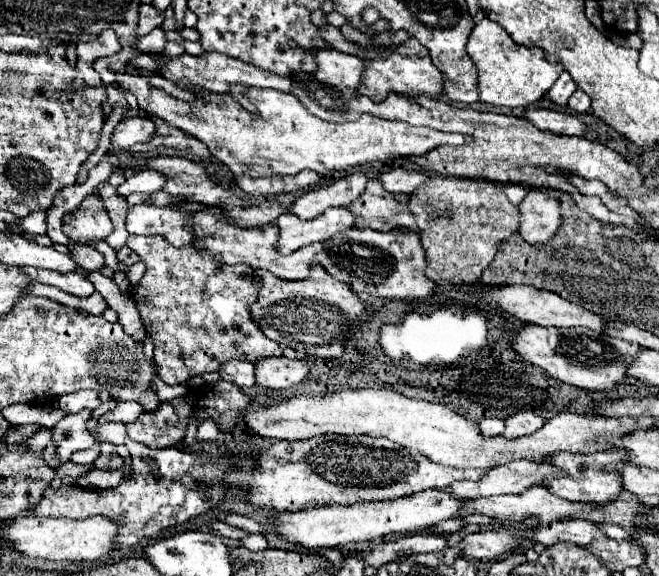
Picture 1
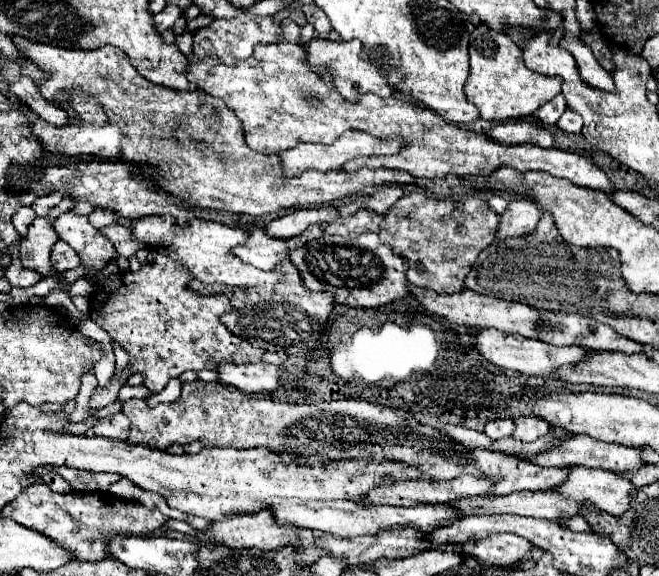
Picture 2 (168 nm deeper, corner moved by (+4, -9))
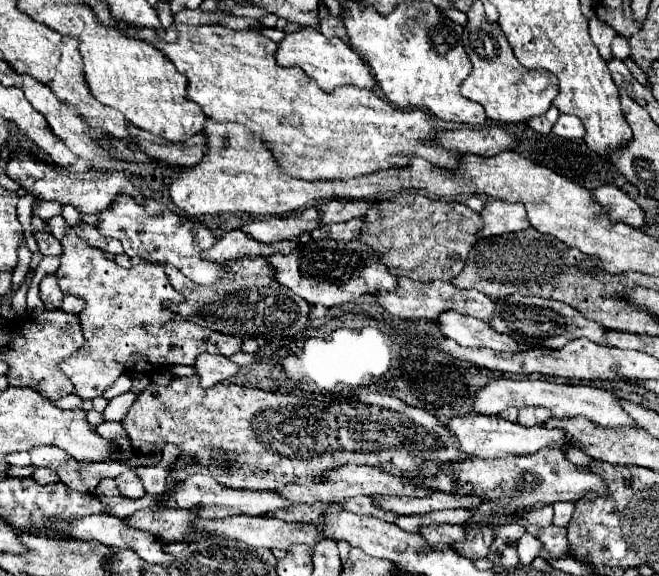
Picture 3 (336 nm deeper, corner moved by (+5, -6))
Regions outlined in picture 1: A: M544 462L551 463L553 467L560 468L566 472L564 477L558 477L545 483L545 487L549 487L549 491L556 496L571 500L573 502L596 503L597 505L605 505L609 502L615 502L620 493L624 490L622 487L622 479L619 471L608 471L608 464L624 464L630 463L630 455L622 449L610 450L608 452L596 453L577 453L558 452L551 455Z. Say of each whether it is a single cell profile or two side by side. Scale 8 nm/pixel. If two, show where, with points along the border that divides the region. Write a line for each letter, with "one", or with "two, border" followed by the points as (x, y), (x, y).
A: one

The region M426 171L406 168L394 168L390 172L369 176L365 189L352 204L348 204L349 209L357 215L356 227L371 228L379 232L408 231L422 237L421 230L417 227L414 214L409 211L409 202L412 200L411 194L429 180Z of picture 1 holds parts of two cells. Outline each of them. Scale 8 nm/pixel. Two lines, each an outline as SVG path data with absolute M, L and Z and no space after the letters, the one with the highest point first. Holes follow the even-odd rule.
M399 167L387 173L381 172L377 177L382 182L382 187L385 187L385 191L411 195L419 186L429 180L430 176L426 174L426 171L417 167L415 169Z
M377 175L369 176L365 189L349 209L357 215L356 227L379 232L408 231L422 237L414 214L409 211L409 194L385 191Z

